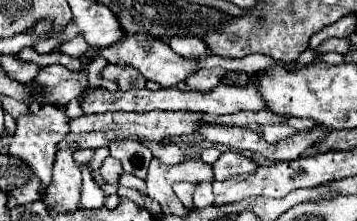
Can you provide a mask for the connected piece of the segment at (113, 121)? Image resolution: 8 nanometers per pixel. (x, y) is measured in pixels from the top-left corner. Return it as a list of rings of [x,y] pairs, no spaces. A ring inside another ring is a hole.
[[[267,110],[263,112],[237,112],[237,114],[225,114],[225,116],[213,116],[213,114],[201,114],[201,112],[145,112],[145,114],[135,114],[135,112],[105,112],[105,114],[83,114],[79,118],[69,120],[69,134],[61,140],[61,146],[57,146],[59,150],[63,146],[77,146],[77,148],[99,148],[99,146],[107,146],[109,140],[123,140],[123,138],[131,138],[131,140],[139,140],[139,138],[147,138],[147,140],[155,140],[161,142],[165,138],[171,136],[189,136],[195,134],[197,126],[201,122],[207,124],[229,124],[229,126],[249,126],[249,124],[283,124],[283,118],[277,114],[271,114]]]

